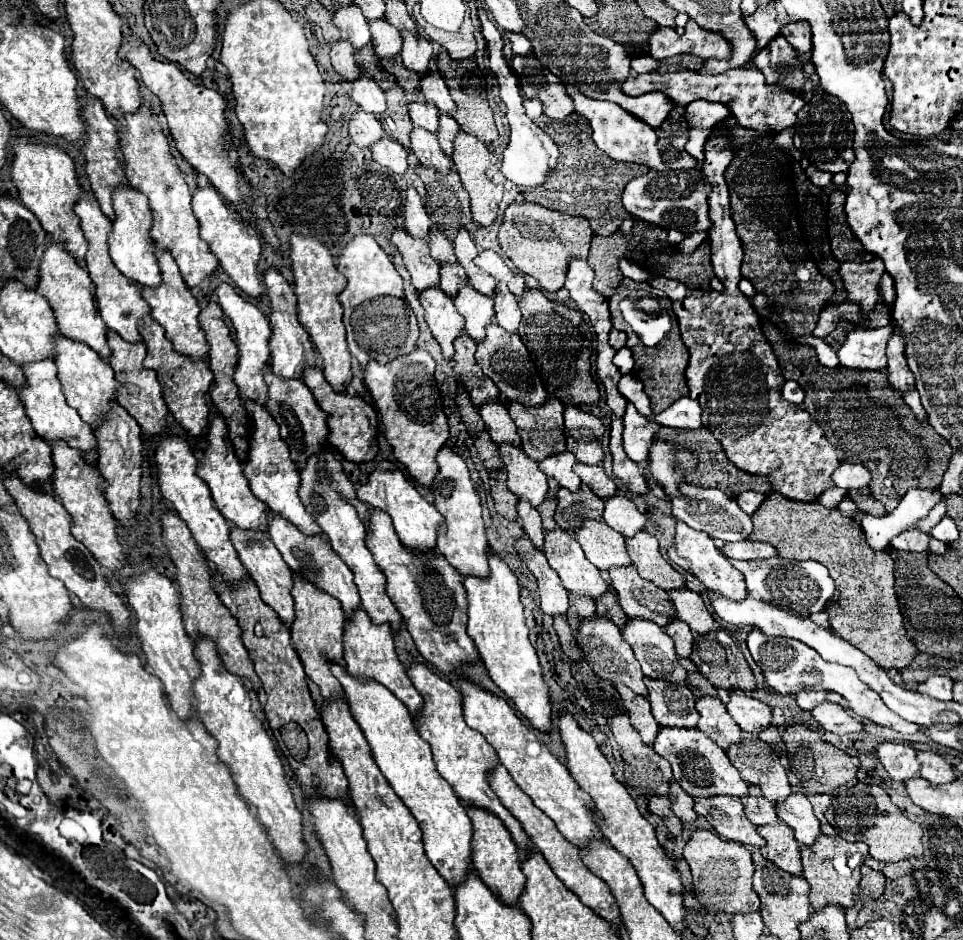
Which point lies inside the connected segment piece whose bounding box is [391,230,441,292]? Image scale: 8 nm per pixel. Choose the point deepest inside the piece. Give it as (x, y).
(424, 271)

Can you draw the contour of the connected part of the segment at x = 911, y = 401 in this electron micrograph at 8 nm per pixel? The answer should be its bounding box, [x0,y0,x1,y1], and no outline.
[903,388,925,420]

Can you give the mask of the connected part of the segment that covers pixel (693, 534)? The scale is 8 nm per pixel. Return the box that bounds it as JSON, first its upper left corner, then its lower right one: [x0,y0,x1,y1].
[675,522,747,602]

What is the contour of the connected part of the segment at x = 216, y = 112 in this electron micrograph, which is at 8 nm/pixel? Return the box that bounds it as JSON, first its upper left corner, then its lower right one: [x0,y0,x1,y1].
[119,36,241,208]

